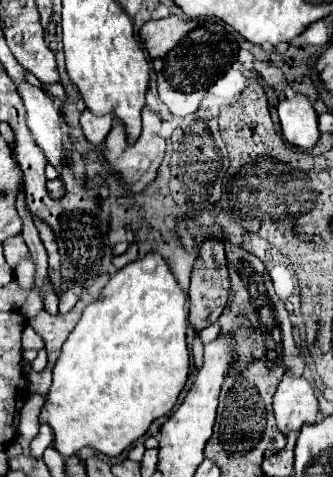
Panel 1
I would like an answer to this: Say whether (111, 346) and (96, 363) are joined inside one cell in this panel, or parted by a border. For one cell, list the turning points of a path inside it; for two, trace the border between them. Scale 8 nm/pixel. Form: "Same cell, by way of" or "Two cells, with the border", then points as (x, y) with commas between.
Same cell, by way of (101, 354)

